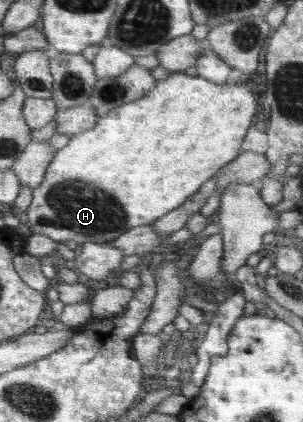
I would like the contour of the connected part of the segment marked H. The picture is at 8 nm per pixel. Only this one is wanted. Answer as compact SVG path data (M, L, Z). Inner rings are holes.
M185 72L171 73L167 78L160 79L158 84L146 96L139 98L135 102L120 106L115 110L110 110L106 116L100 116L99 122L94 125L90 130L75 134L70 137L66 146L58 149L55 152L52 162L46 169L44 178L38 188L33 190L32 200L28 210L26 211L26 220L28 220L28 227L33 234L41 234L51 238L54 241L63 243L109 243L114 241L115 238L127 233L128 230L136 226L144 226L151 224L151 222L158 221L159 218L171 213L172 210L178 209L188 197L194 196L199 192L207 181L223 168L235 160L236 156L240 156L240 146L244 142L246 130L252 126L252 118L256 112L256 98L250 92L248 82L237 85L233 82L215 83L210 82L201 76L186 75Z

